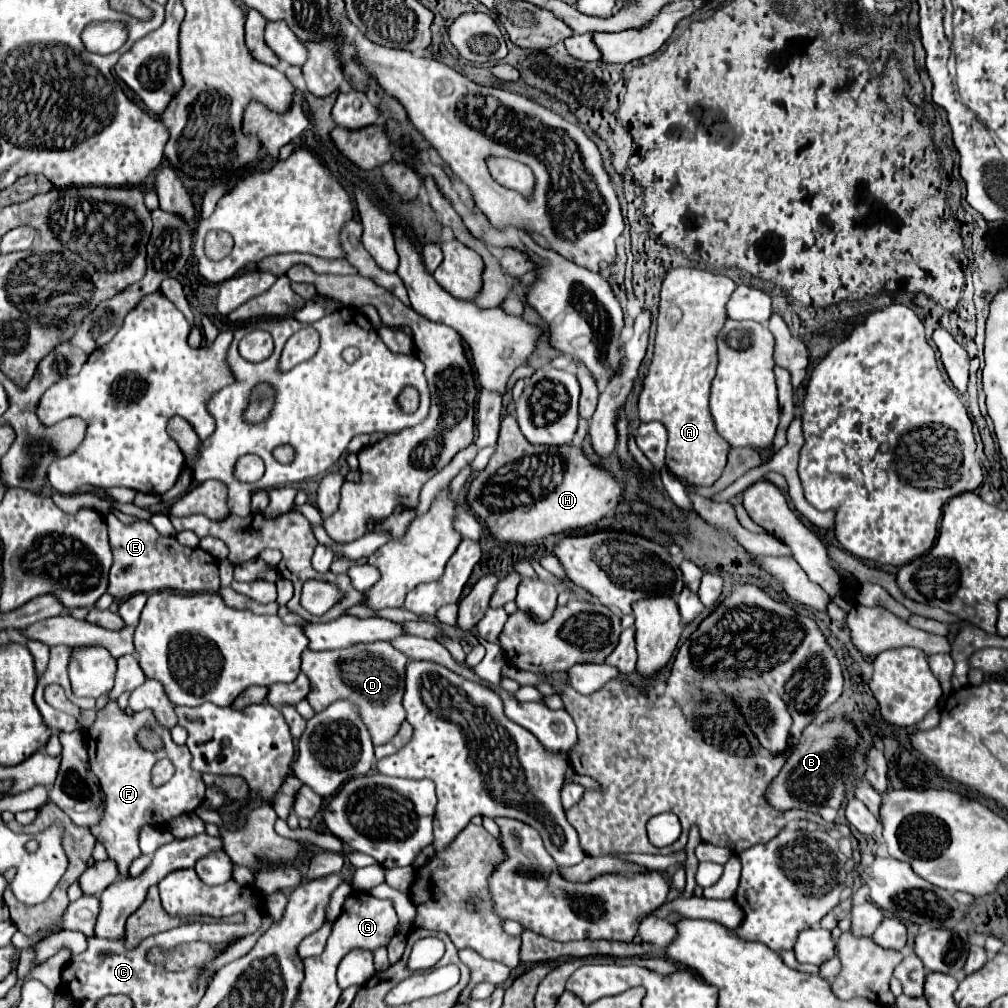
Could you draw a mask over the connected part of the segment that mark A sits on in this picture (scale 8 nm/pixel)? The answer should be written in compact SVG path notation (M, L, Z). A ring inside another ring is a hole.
M688 266L674 268L666 274L660 292L660 314L658 314L658 328L654 340L654 356L638 400L640 420L642 422L658 420L668 430L668 448L666 448L668 470L674 476L684 478L686 482L696 486L712 486L722 476L722 470L726 466L726 456L730 450L728 442L724 442L720 434L716 434L708 410L708 398L710 398L710 382L716 374L716 334L720 332L720 326L724 326L726 302L732 296L734 288L736 284L728 276L700 268L688 268Z

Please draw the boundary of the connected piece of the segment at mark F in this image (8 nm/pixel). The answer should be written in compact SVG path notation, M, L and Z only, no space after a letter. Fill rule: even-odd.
M112 700L104 708L96 712L94 724L88 728L88 748L90 748L90 768L100 780L100 788L104 792L104 812L100 816L100 822L90 828L90 832L98 838L98 842L104 844L108 856L118 864L120 876L128 878L128 868L134 858L138 858L142 852L138 848L138 834L142 826L168 826L168 822L180 814L194 812L204 802L206 786L202 782L202 776L190 770L190 754L186 746L178 746L170 738L170 730L156 724L154 728L164 740L164 750L160 752L146 752L136 742L136 730L150 722L152 712L132 712L126 714L120 710L118 702ZM168 758L176 772L170 782L166 782L160 788L152 788L150 772L152 766Z

